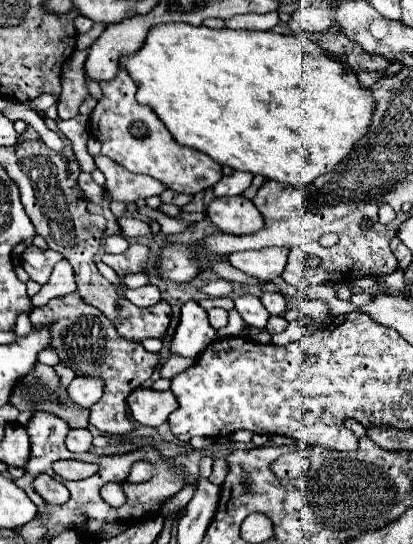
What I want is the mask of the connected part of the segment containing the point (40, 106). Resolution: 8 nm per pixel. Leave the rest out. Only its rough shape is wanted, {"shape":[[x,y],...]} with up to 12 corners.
{"shape":[[40,95],[24,103],[33,111],[57,105],[55,95]]}

